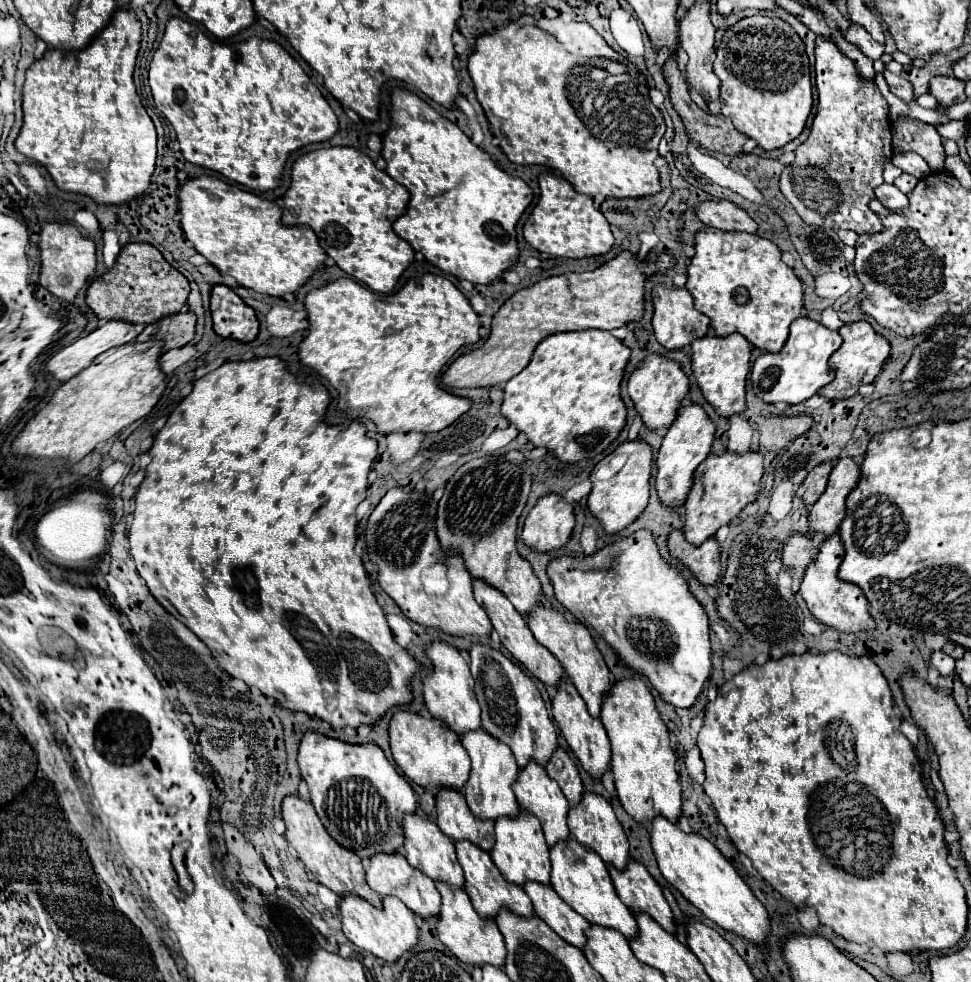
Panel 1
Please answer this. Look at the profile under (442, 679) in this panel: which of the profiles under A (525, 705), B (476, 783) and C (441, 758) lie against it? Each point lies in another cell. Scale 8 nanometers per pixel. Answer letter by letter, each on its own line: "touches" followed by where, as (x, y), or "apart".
A: touches (474, 689)
B: touches (470, 729)
C: touches (445, 723)

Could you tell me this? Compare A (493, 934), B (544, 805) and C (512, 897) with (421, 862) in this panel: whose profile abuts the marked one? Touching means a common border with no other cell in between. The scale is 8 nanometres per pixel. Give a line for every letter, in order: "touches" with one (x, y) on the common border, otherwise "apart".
A: touches (449, 883)
B: apart
C: touches (460, 864)

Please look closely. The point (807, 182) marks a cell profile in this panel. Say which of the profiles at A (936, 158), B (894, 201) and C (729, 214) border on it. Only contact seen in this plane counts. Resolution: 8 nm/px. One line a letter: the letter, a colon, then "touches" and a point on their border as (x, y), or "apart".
A: touches (891, 137)
B: touches (875, 188)
C: apart

